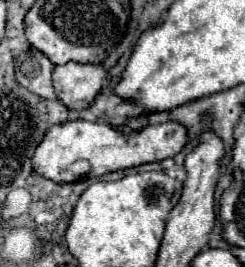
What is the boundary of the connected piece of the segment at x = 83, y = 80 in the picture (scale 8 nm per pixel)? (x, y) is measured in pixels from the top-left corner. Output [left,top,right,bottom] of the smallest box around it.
[53,61,111,109]

